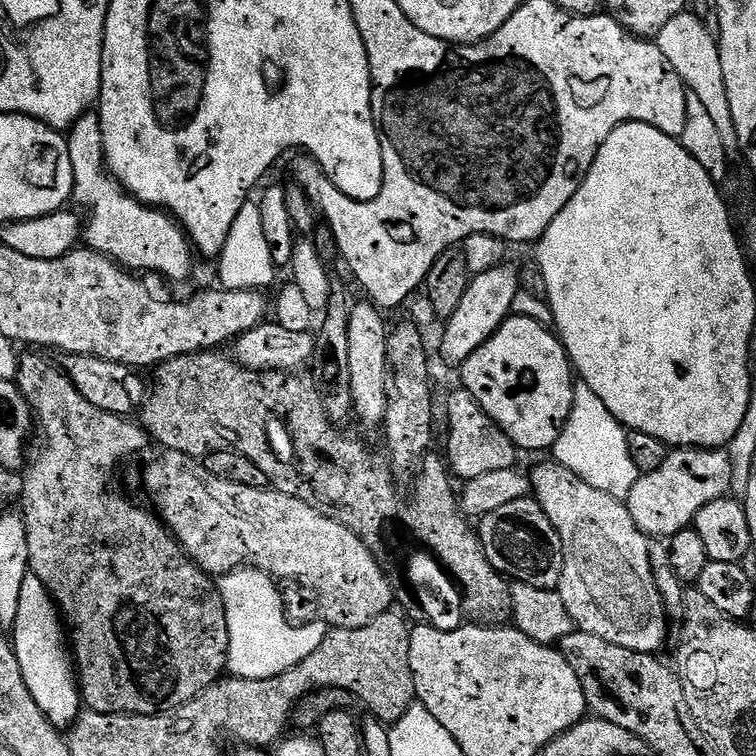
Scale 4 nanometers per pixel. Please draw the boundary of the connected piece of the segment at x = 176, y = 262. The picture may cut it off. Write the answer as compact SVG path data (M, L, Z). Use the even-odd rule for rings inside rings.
M99 111L83 112L67 129L70 166L74 170L72 200L88 211L82 240L94 252L109 256L133 274L157 272L168 280L184 280L192 272L194 249L179 220L163 208L151 208L131 196L108 171Z

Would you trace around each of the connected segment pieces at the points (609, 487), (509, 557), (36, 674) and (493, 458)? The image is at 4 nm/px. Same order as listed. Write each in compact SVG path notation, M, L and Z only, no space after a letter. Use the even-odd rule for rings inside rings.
M583 382L577 383L574 390L574 406L570 410L570 418L566 426L560 431L560 437L556 439L554 455L556 455L555 463L578 474L582 482L594 486L594 490L602 490L602 494L610 494L623 501L627 501L630 490L634 490L634 482L642 475L634 466L634 458L630 458L628 432L624 425L618 423L614 414L606 410L606 402L602 402L602 398L598 398L598 394L594 394L594 390L590 390L590 386L586 386Z
M534 498L509 502L479 517L478 531L482 550L486 550L486 558L496 572L517 584L559 589L564 565L562 538L558 538L554 522Z
M31 574L26 578L26 582L22 582L18 618L15 628L11 629L10 639L12 647L16 650L18 666L22 666L22 678L26 678L26 687L30 690L30 694L34 694L34 702L38 702L42 714L46 714L46 718L54 727L61 730L71 729L72 723L78 719L82 711L80 686L77 673L74 671L74 656L70 651L70 644L66 639L66 628L62 623L55 600L46 590L46 586L42 586L38 577Z
M463 386L448 396L448 452L446 463L453 477L467 482L482 474L517 467L518 449L516 443L496 425L494 418L474 402L474 394L470 394Z

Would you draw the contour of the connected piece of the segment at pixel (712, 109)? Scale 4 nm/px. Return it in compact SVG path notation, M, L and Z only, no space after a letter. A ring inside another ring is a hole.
M685 10L666 23L666 26L655 37L654 43L660 47L662 54L666 54L666 62L674 66L678 78L682 78L685 89L696 94L699 101L706 106L707 113L711 115L719 131L724 150L728 158L732 160L741 153L740 143L737 130L734 128L734 118L730 115L730 102L726 98L726 78L722 78L720 45L713 29L709 25L708 28L692 13L692 10Z

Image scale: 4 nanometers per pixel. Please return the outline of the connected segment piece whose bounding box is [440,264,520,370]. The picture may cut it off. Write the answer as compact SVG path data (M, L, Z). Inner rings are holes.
M503 264L473 277L468 284L461 305L445 321L444 334L440 340L440 358L452 370L459 369L478 346L484 344L501 327L513 311L513 304L520 296L519 269Z

